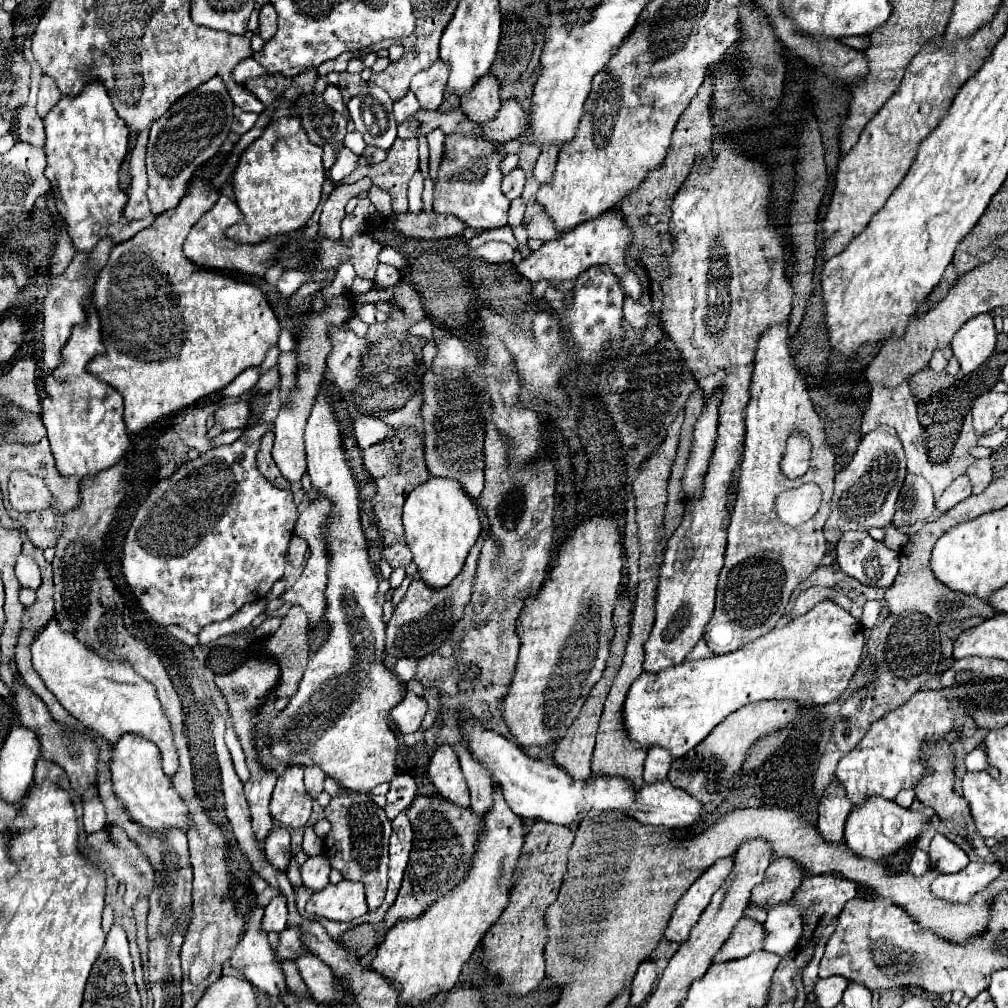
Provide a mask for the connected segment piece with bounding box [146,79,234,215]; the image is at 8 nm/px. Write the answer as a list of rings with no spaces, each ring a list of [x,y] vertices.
[[[210,79],[198,89],[180,97],[154,125],[150,127],[150,141],[146,153],[148,169],[148,201],[152,213],[164,213],[180,203],[188,189],[188,181],[194,171],[200,169],[208,159],[212,159],[224,139],[230,133],[232,125],[232,99],[226,85],[220,79]]]

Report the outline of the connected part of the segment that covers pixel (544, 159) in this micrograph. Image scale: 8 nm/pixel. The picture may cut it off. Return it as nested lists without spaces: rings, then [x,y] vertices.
[[[550,147],[550,149],[546,149],[546,151],[540,153],[540,157],[536,161],[536,167],[534,167],[534,179],[540,185],[544,185],[544,183],[548,183],[552,179],[556,157],[558,157],[558,149],[556,147]]]

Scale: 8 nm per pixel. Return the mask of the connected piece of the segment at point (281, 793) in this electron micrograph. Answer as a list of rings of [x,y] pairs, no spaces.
[[[286,767],[272,793],[270,815],[286,827],[306,825],[312,813],[312,797],[306,793],[302,777],[302,767]]]

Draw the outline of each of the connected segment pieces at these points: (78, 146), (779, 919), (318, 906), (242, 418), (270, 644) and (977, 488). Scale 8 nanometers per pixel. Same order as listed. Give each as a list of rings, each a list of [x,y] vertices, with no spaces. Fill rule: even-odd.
[[[100,81],[86,85],[78,97],[62,97],[62,101],[46,115],[44,127],[48,157],[46,177],[52,185],[56,209],[80,253],[90,253],[104,237],[110,237],[112,243],[122,243],[152,225],[154,215],[136,221],[124,217],[128,195],[120,191],[118,173],[128,153],[130,135]]]
[[[790,901],[770,907],[764,929],[766,929],[764,949],[780,957],[786,957],[796,947],[802,933],[800,909],[790,905]]]
[[[346,879],[338,885],[330,883],[322,891],[312,893],[306,911],[310,915],[320,915],[332,921],[354,921],[368,911],[364,899],[364,885]]]
[[[236,401],[236,403],[230,403],[230,405],[220,407],[214,413],[214,417],[224,427],[224,431],[246,427],[248,417],[250,417],[250,405],[246,401]]]
[[[294,605],[282,619],[278,631],[266,641],[266,655],[280,667],[280,681],[274,687],[276,697],[292,697],[304,667],[308,663],[308,619],[306,613]]]
[[[976,459],[968,469],[966,475],[974,487],[974,493],[982,493],[992,481],[992,463],[990,459]]]

